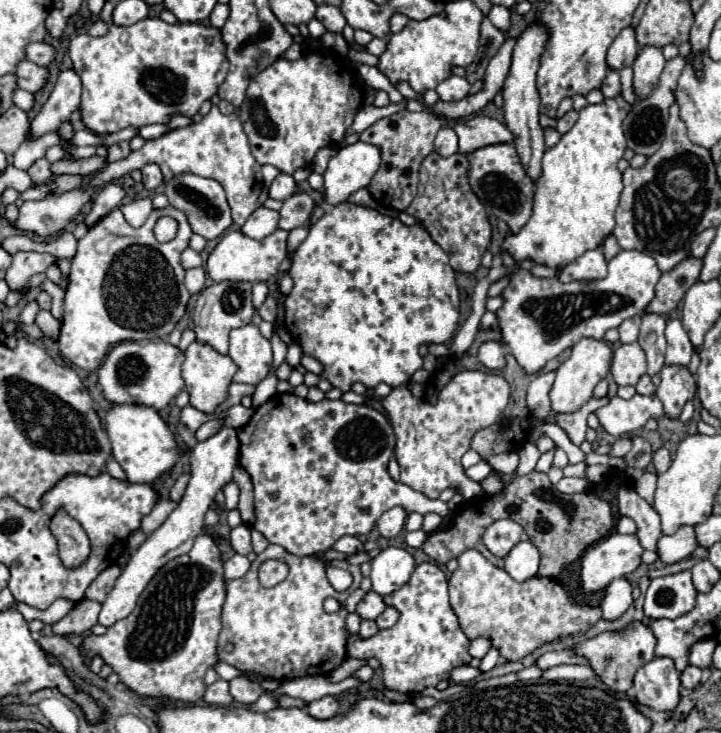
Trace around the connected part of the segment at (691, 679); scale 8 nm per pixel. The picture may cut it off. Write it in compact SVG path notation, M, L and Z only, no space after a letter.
M689 665L683 673L681 673L681 687L683 689L693 689L695 685L699 685L701 681L701 669Z

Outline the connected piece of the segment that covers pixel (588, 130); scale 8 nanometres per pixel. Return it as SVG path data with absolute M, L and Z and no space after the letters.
M623 97L605 99L599 105L587 105L579 111L577 123L561 137L561 141L545 151L543 173L537 179L533 215L519 233L505 237L499 255L493 257L493 265L487 277L477 283L473 293L473 311L451 343L451 353L455 357L461 357L475 339L479 321L485 313L489 285L501 281L509 273L509 269L503 265L503 253L509 253L515 263L531 259L533 263L545 267L565 267L585 251L597 249L601 241L613 231L613 215L623 191L617 161L627 149L621 127L629 111L631 105Z

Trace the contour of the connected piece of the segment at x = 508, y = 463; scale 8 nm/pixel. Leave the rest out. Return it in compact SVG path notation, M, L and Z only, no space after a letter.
M503 453L503 455L491 455L491 457L483 457L491 469L495 471L503 471L503 473L513 473L517 469L519 457L517 453Z

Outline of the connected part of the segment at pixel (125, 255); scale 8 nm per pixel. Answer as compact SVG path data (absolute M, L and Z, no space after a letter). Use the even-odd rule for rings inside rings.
M165 207L161 211L153 209L149 219L139 229L133 229L125 221L119 209L113 209L95 227L91 227L87 235L79 239L77 253L71 261L69 285L65 289L65 317L61 321L61 335L57 341L61 355L71 363L75 363L77 367L85 371L93 371L103 363L107 351L121 341L165 339L185 315L185 307L191 297L191 293L185 289L183 283L185 269L179 263L179 257L183 249L187 249L191 235L193 231L187 223L187 217L175 207ZM163 215L169 215L179 221L179 233L175 235L175 245L159 245L153 235L153 227L157 219Z

